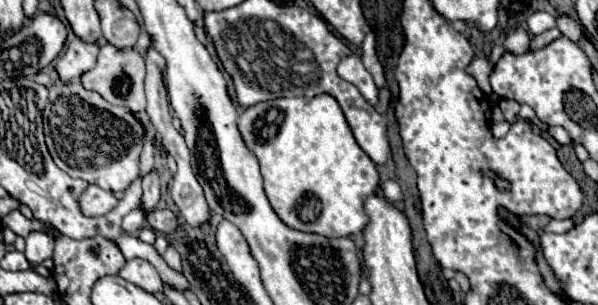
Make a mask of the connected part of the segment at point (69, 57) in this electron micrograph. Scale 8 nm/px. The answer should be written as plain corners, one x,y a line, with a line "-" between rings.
75,38
67,46
67,52
63,54
63,58
57,60
55,68
57,68
59,76
65,82
69,82
71,78
79,78
83,72
87,72
95,66
97,52
99,52
97,44
89,44
89,42
83,42
81,38

